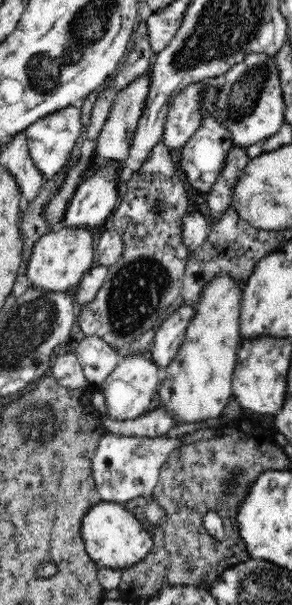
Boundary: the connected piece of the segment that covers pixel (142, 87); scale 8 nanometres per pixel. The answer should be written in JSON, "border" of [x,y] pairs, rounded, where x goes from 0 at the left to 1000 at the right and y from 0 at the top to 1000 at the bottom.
{"border":[[[517,122],[476,126],[462,136],[449,136],[435,145],[414,149],[414,152],[387,162],[390,172],[377,182],[370,198],[332,228],[332,241],[325,241],[322,256],[315,258],[318,271],[305,274],[298,288],[284,291],[284,299],[325,289],[356,273],[366,274],[366,268],[380,268],[380,264],[404,264],[404,268],[421,268],[428,271],[428,264],[435,264],[435,258],[442,258],[442,248],[452,245],[452,233],[476,198],[483,198],[483,188],[490,188],[497,172],[503,172],[500,165],[517,127]]]}

